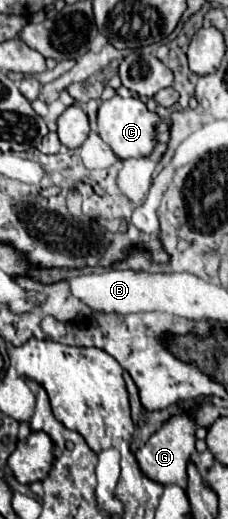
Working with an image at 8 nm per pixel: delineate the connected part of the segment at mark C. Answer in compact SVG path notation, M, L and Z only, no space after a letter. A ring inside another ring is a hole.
M116 95L110 101L102 101L100 109L98 109L98 135L102 137L102 141L106 145L110 145L110 149L120 159L148 157L156 147L156 135L158 135L156 127L158 127L158 123L160 123L158 113L148 111L146 105L136 97L122 99L120 95Z

